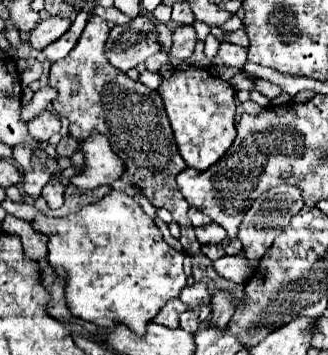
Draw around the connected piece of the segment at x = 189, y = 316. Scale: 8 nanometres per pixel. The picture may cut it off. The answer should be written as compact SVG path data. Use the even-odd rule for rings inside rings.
M199 307L199 309L189 309L185 313L181 313L181 329L185 329L187 333L195 333L199 329L199 325L207 323L209 319L209 307Z

